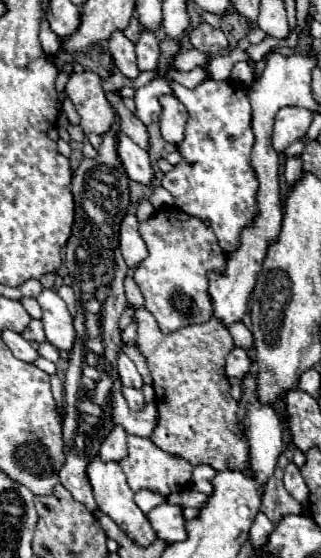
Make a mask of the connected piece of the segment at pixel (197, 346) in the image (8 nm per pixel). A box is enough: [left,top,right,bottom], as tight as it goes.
[135,308,253,478]

